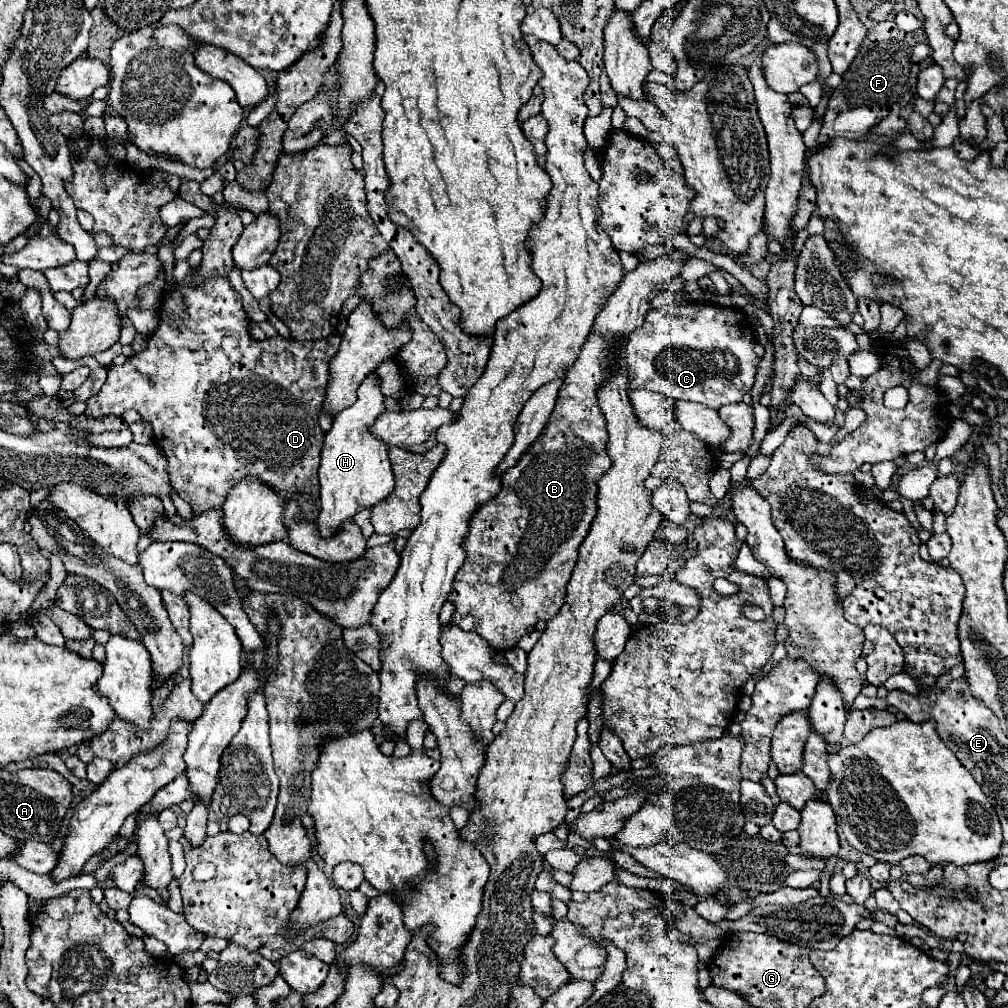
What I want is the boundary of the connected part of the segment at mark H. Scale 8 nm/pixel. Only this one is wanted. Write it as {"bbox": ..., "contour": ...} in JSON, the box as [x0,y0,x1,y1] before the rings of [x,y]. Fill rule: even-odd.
{"bbox":[319,372,393,536],"contour":[[[377,372],[369,374],[357,390],[357,402],[351,408],[335,414],[331,430],[325,434],[321,464],[319,464],[319,484],[321,484],[321,514],[319,528],[321,536],[331,536],[341,528],[341,522],[353,518],[361,508],[371,508],[393,490],[393,472],[387,458],[389,448],[381,438],[371,434],[371,426],[377,416],[385,412],[385,396],[381,392],[381,378]]]}

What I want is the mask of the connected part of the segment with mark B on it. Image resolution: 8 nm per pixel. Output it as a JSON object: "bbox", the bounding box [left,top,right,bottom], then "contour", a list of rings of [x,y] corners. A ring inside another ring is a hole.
{"bbox":[449,250,689,650],"contour":[[[671,250],[667,256],[641,262],[635,270],[625,272],[617,294],[609,298],[605,310],[597,316],[593,332],[581,348],[577,362],[567,368],[565,384],[559,390],[557,404],[545,426],[547,432],[541,432],[519,462],[501,476],[501,492],[513,492],[513,496],[505,496],[511,498],[509,502],[513,504],[507,506],[509,502],[505,500],[493,500],[481,506],[471,518],[471,530],[465,540],[467,558],[455,576],[449,600],[455,604],[455,626],[461,626],[461,630],[467,632],[477,632],[495,650],[509,650],[517,646],[521,636],[533,632],[539,620],[551,620],[565,602],[567,582],[577,562],[577,548],[585,540],[597,514],[597,482],[613,464],[607,454],[607,422],[601,408],[597,408],[597,390],[613,376],[615,360],[627,346],[629,334],[643,324],[655,294],[665,282],[679,276],[679,268],[687,258],[689,256],[681,250]]]}

